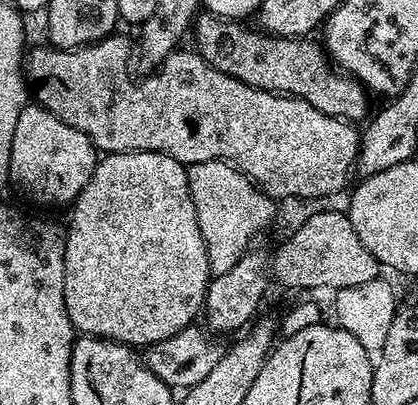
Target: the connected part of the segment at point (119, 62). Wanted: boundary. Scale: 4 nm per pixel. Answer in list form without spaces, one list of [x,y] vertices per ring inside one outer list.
[[[120,33],[106,35],[101,41],[90,43],[84,47],[35,47],[26,52],[25,55],[25,75],[33,88],[33,99],[36,104],[44,107],[54,117],[60,118],[65,125],[72,126],[73,129],[85,133],[92,145],[103,153],[116,155],[117,153],[133,153],[134,151],[152,151],[153,153],[165,153],[173,157],[178,163],[190,165],[193,163],[204,163],[205,161],[226,161],[232,167],[237,168],[241,174],[247,176],[264,195],[268,195],[272,201],[279,199],[319,199],[322,195],[335,195],[347,182],[350,184],[351,171],[356,170],[357,160],[359,158],[360,132],[357,130],[354,122],[329,117],[321,113],[321,109],[313,109],[309,101],[304,99],[294,99],[292,95],[280,95],[273,91],[262,91],[253,85],[245,85],[237,77],[229,77],[213,65],[209,65],[201,56],[198,50],[183,51],[176,49],[172,51],[165,61],[154,68],[144,79],[134,79],[131,76],[131,43]]]

